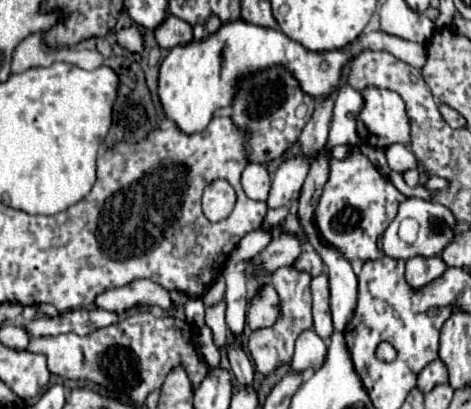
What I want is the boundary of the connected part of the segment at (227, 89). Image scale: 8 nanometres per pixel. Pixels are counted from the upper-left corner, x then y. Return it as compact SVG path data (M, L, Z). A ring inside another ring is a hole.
M243 19L235 23L225 23L215 35L207 35L205 43L189 43L183 47L173 47L165 61L161 63L159 73L159 99L165 115L187 135L201 133L217 109L229 107L233 101L235 83L241 75L249 71L283 65L297 75L301 89L307 95L321 97L329 95L329 87L337 83L337 71L345 63L349 51L331 51L331 53L313 53L303 49L299 43L293 43L279 29L259 27ZM321 61L327 61L327 69L321 69Z

